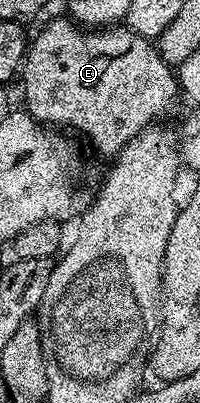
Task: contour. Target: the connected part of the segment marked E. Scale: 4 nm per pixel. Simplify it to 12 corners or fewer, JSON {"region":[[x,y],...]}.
{"region":[[52,20],[23,107],[115,157],[178,97],[127,26]]}

